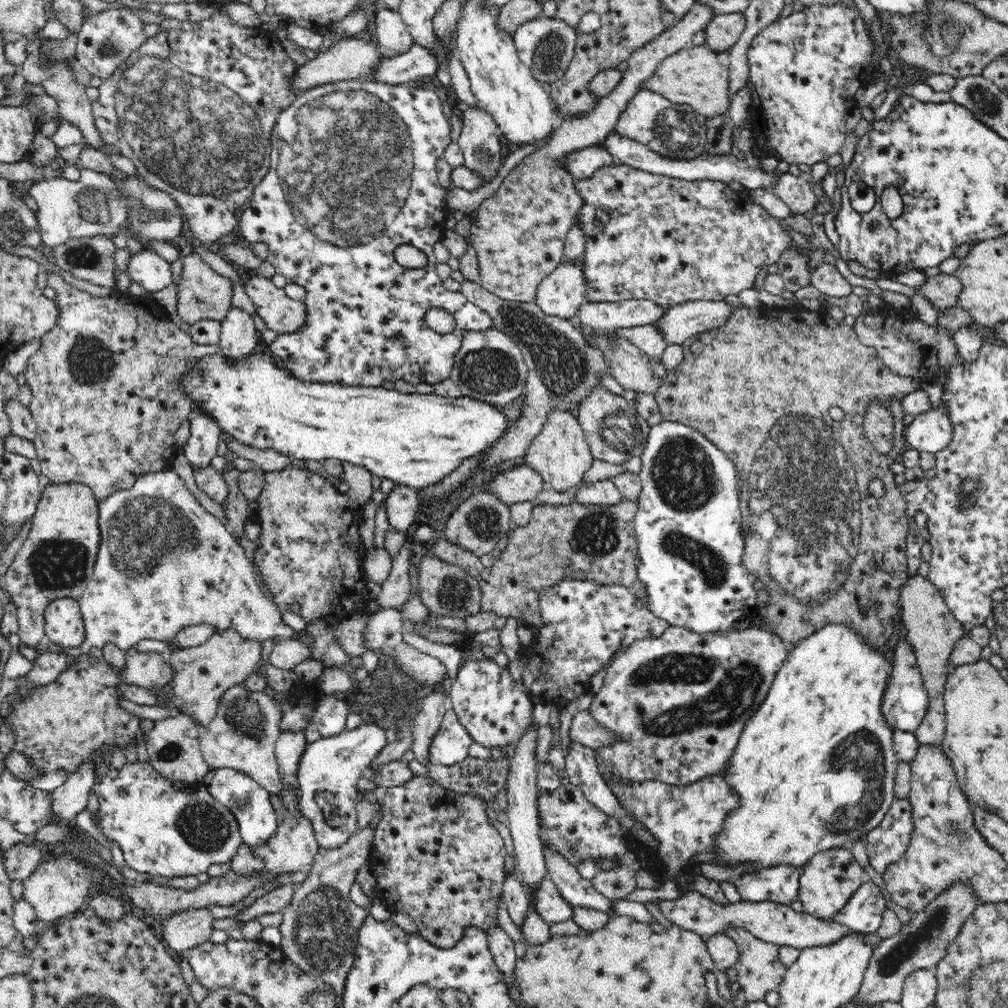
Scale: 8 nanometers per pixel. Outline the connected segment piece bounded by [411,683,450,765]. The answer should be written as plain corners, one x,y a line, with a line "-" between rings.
447,684
437,685
421,702
421,710
413,720
414,742
411,750
415,759
423,765
428,760
428,748
434,734
443,720
444,713
450,706

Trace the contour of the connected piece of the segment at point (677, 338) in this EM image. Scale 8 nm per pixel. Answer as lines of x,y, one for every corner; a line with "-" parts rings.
690,301
668,307
652,325
664,335
667,346
683,345
694,335
722,326
730,312
732,308
724,301

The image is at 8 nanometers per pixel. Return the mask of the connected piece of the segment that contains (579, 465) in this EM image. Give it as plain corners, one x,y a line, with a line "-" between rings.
552,412
550,417
547,418
544,428
526,449
526,454
521,459
521,462
525,463
529,468
536,470
548,488
552,487
556,492
568,492
568,490
574,491
574,488
584,482
585,474
591,469
594,459
585,432
580,426
575,413

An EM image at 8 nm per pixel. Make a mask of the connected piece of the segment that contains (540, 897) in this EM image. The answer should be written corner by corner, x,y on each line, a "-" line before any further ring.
549,878
542,882
540,892
536,892
533,896
535,909
546,922
561,923
573,918
574,906
562,898
558,888

